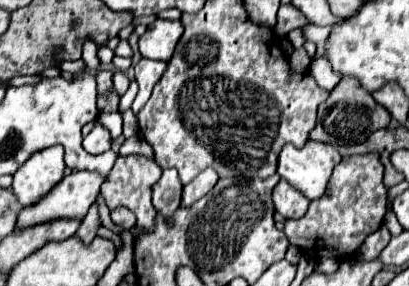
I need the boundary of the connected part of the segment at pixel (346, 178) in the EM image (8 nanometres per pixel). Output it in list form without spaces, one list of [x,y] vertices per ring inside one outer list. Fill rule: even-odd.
[[[357,154],[343,158],[327,184],[321,198],[311,200],[309,210],[301,218],[285,220],[285,236],[291,244],[311,258],[335,256],[339,260],[353,256],[363,240],[381,226],[383,214],[387,210],[387,188],[383,184],[385,168],[377,154]]]

